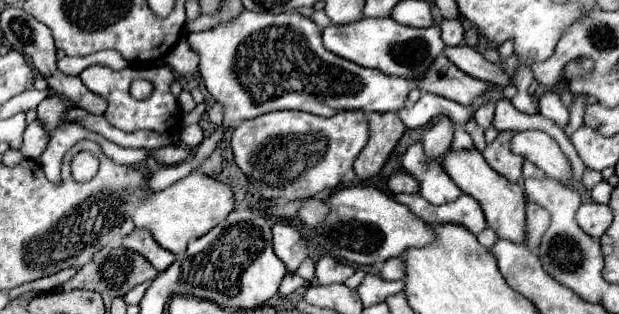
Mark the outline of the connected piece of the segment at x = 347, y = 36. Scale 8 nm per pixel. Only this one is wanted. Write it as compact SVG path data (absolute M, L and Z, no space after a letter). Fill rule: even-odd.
M361 18L359 22L347 26L327 26L323 30L323 44L333 54L347 58L363 68L375 68L389 76L399 76L405 80L419 80L425 70L433 64L435 56L441 54L441 30L431 28L409 28L397 24L393 18Z

